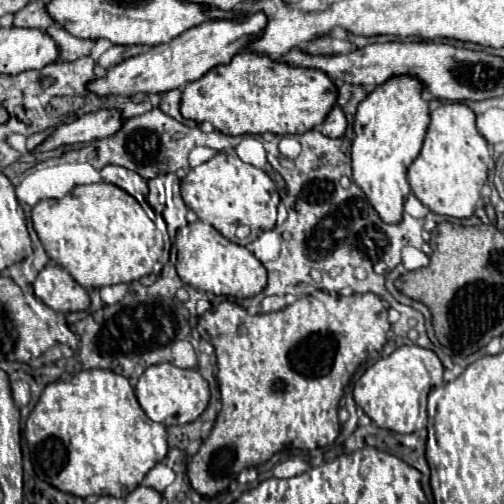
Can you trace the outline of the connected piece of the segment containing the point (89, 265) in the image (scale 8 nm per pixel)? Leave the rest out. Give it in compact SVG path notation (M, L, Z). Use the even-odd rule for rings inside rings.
M106 182L76 186L60 200L38 202L32 208L32 224L50 260L64 270L70 270L70 274L74 274L74 278L78 278L78 284L84 288L102 288L120 282L130 284L134 280L140 280L142 276L158 274L161 266L169 259L171 241L162 216L156 214L152 220L148 214L146 216L146 210L142 210L142 204L138 204L136 198L126 194L126 190L118 190L118 186L110 186Z

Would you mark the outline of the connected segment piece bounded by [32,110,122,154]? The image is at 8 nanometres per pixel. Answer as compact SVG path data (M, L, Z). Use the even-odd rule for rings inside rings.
M100 110L94 114L84 114L70 124L62 124L54 128L54 132L40 146L32 150L32 154L56 150L66 144L100 140L100 138L116 134L120 128L122 128L122 118L118 110Z

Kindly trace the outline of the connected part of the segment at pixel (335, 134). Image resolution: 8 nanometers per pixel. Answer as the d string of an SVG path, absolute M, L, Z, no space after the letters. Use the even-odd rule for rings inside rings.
M336 104L322 124L322 134L328 138L342 138L346 134L346 126L348 126L346 116L344 116L342 108Z

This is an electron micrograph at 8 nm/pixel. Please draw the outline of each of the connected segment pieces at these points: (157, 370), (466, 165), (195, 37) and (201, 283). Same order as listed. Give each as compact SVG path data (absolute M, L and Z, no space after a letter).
M170 362L150 366L138 378L138 384L134 390L146 416L164 426L194 422L204 412L204 408L208 406L208 398L210 398L208 382L200 376L198 370L182 370Z
M446 102L432 112L424 146L408 168L408 182L414 196L434 214L470 218L480 200L490 158L488 142L476 130L474 112L464 102Z
M252 12L244 16L232 16L232 18L220 18L220 20L206 20L174 40L166 44L158 44L148 48L148 52L142 52L138 56L128 58L126 62L120 62L112 66L104 78L96 78L90 82L90 90L98 96L134 96L134 94L162 94L170 92L174 88L184 88L188 82L194 82L202 78L208 70L214 66L230 62L236 54L246 52L248 44L258 40L264 34L266 28L266 14Z
M196 220L178 230L176 234L178 262L176 270L184 284L194 286L202 292L212 292L216 296L232 296L232 298L252 298L260 294L266 286L266 268L254 254L228 238L224 238L214 226Z

